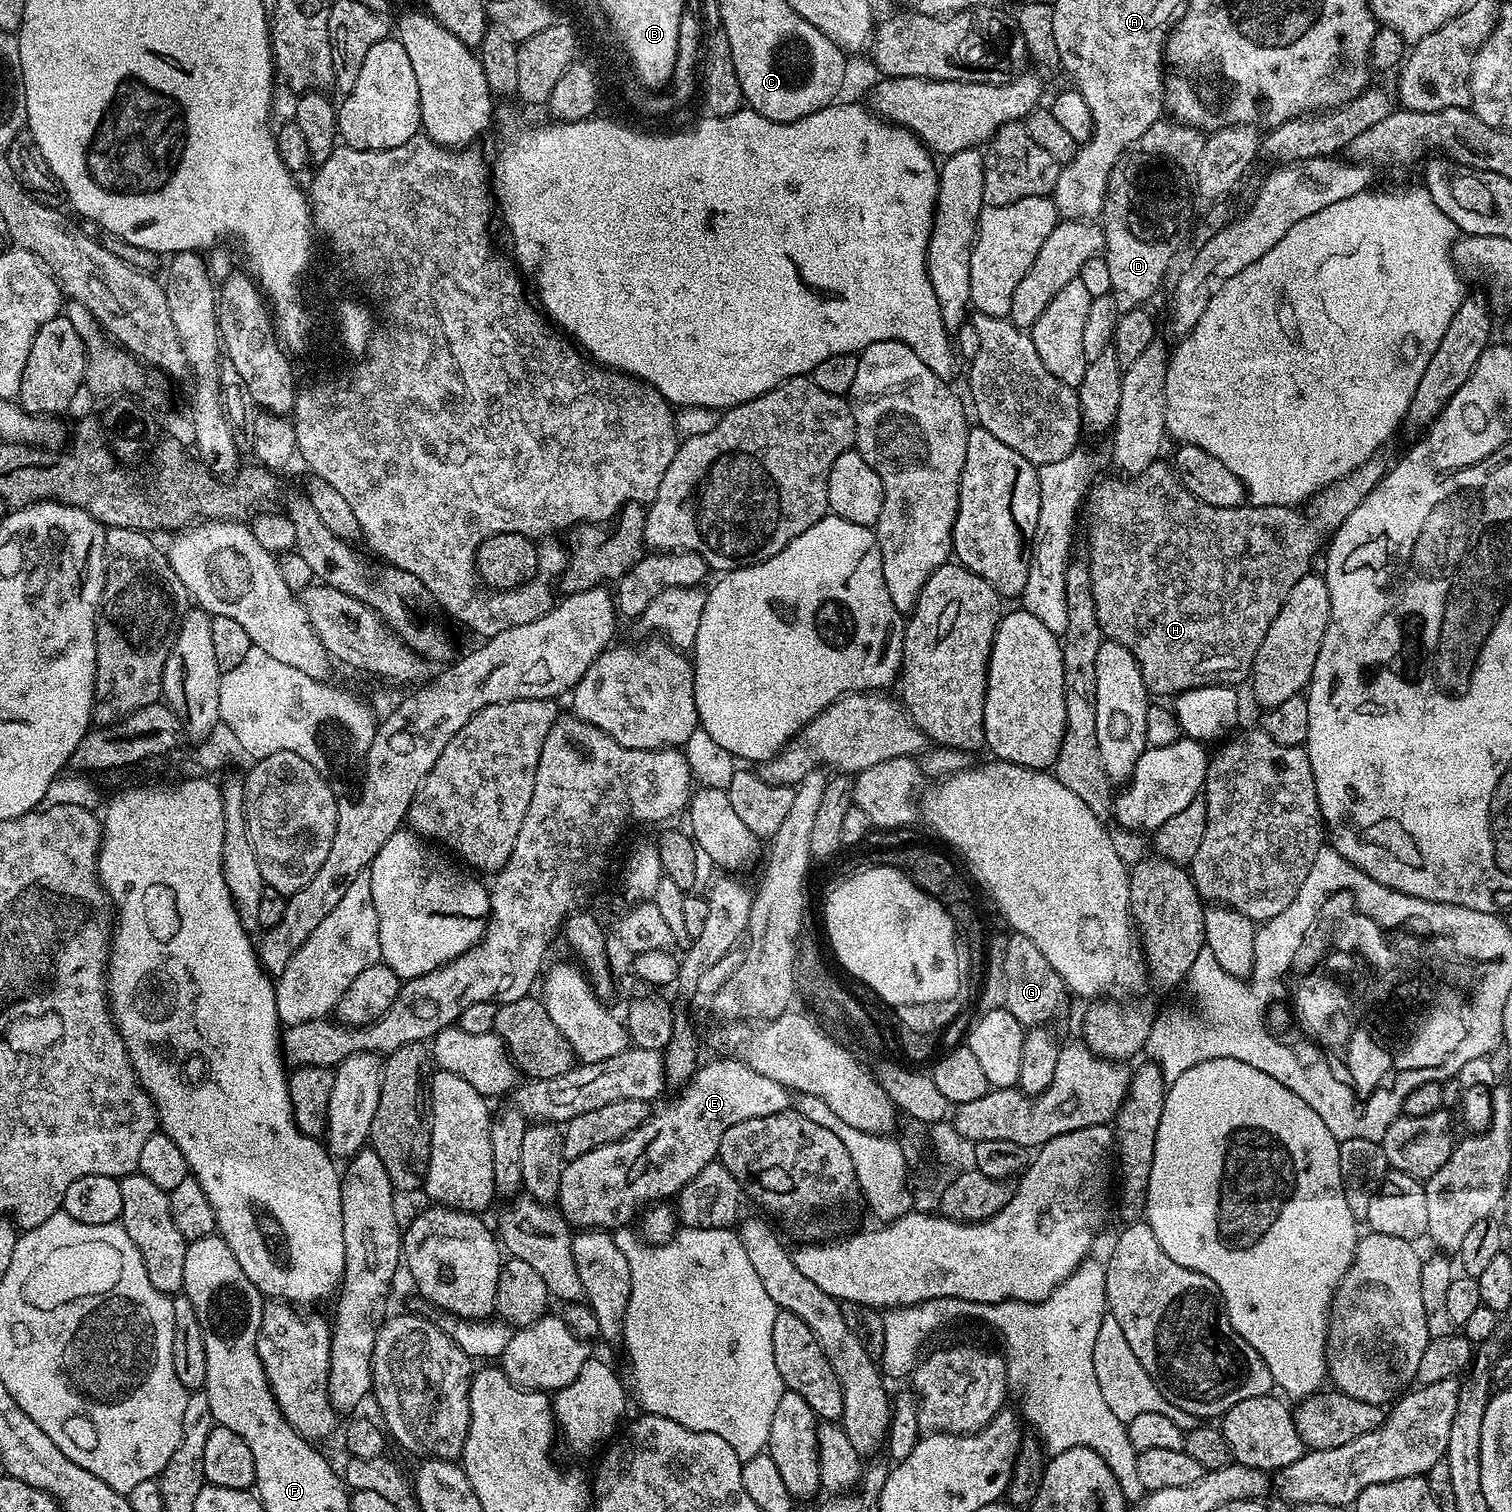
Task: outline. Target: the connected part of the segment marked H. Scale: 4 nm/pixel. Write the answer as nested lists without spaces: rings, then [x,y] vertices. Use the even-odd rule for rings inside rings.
[[[1392,446],[1379,448],[1373,456],[1366,458],[1366,462],[1362,462],[1362,466],[1358,466],[1352,470],[1350,474],[1346,474],[1342,480],[1334,482],[1330,486],[1326,486],[1320,492],[1316,493],[1311,500],[1307,501],[1306,507],[1303,510],[1296,506],[1285,506],[1282,504],[1271,504],[1270,506],[1241,506],[1238,508],[1219,508],[1218,506],[1210,506],[1206,502],[1194,498],[1194,494],[1190,494],[1190,490],[1183,488],[1183,486],[1180,485],[1180,480],[1176,477],[1176,473],[1173,472],[1171,467],[1164,462],[1157,462],[1150,466],[1146,466],[1146,470],[1142,470],[1137,476],[1131,478],[1104,480],[1100,485],[1097,483],[1095,487],[1087,493],[1086,503],[1083,505],[1082,512],[1083,515],[1084,513],[1088,515],[1088,556],[1086,556],[1086,563],[1089,568],[1090,582],[1092,583],[1092,594],[1094,598],[1094,606],[1096,607],[1096,622],[1100,625],[1101,633],[1103,633],[1107,639],[1118,642],[1122,646],[1126,646],[1126,650],[1130,650],[1130,654],[1134,654],[1134,658],[1142,670],[1144,684],[1148,687],[1148,691],[1153,697],[1168,698],[1164,696],[1169,696],[1169,698],[1172,698],[1181,692],[1190,691],[1192,688],[1206,687],[1208,685],[1239,686],[1238,684],[1242,683],[1243,680],[1245,683],[1245,681],[1249,679],[1252,670],[1252,663],[1258,654],[1258,646],[1262,646],[1262,638],[1266,638],[1266,630],[1270,630],[1270,622],[1274,622],[1274,618],[1278,618],[1278,610],[1282,610],[1282,606],[1286,602],[1290,590],[1294,590],[1294,584],[1303,576],[1309,575],[1311,568],[1308,567],[1311,566],[1312,559],[1316,556],[1316,551],[1318,551],[1319,548],[1321,551],[1322,545],[1329,539],[1329,537],[1331,537],[1332,533],[1340,529],[1342,522],[1346,522],[1346,518],[1350,518],[1350,513],[1354,511],[1354,506],[1358,506],[1358,502],[1362,502],[1362,498],[1366,498],[1366,494],[1370,494],[1370,490],[1374,490],[1374,486],[1378,486],[1378,482],[1388,472],[1388,469],[1392,467],[1397,456],[1398,452],[1395,452],[1395,450],[1392,449]]]

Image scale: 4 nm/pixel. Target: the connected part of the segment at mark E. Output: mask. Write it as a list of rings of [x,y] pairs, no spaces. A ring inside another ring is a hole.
[[[739,1058],[728,1059],[732,1060],[701,1063],[694,1078],[677,1095],[680,1097],[669,1108],[664,1108],[661,1112],[653,1111],[648,1121],[626,1138],[598,1146],[598,1150],[590,1150],[590,1154],[582,1154],[582,1158],[574,1158],[565,1163],[558,1208],[569,1225],[577,1224],[575,1227],[580,1230],[615,1230],[631,1225],[641,1209],[653,1202],[664,1202],[675,1197],[684,1189],[686,1182],[698,1174],[698,1170],[713,1163],[720,1154],[722,1134],[726,1134],[730,1126],[738,1126],[738,1122],[746,1122],[750,1118],[764,1118],[766,1114],[789,1111],[789,1089],[774,1082],[774,1078],[766,1078],[766,1074],[758,1074],[758,1070]]]

